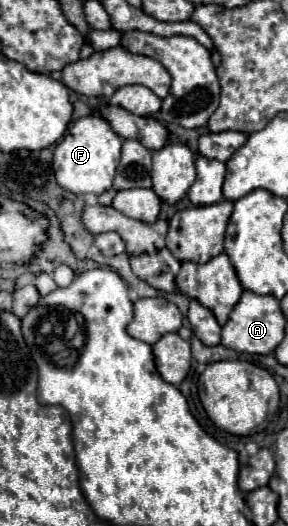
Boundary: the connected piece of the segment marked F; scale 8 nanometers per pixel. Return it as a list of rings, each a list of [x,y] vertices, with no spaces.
[[[94,113],[82,117],[68,129],[64,139],[54,149],[52,167],[56,173],[56,181],[64,189],[76,195],[86,195],[86,193],[100,195],[112,189],[116,167],[120,163],[120,149],[122,149],[122,139],[112,131],[110,123],[102,115]]]

